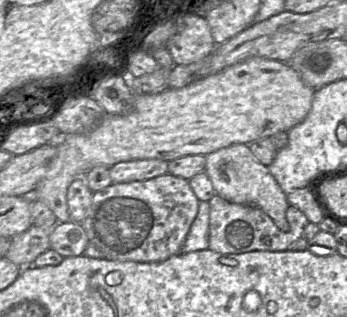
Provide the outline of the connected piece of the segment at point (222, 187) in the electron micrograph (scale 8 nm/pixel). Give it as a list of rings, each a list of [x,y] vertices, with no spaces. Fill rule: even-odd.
[[[234,144],[206,155],[204,171],[213,185],[215,195],[230,203],[257,207],[270,216],[279,229],[289,230],[286,211],[290,205],[287,194],[268,167],[255,159],[246,144]]]

